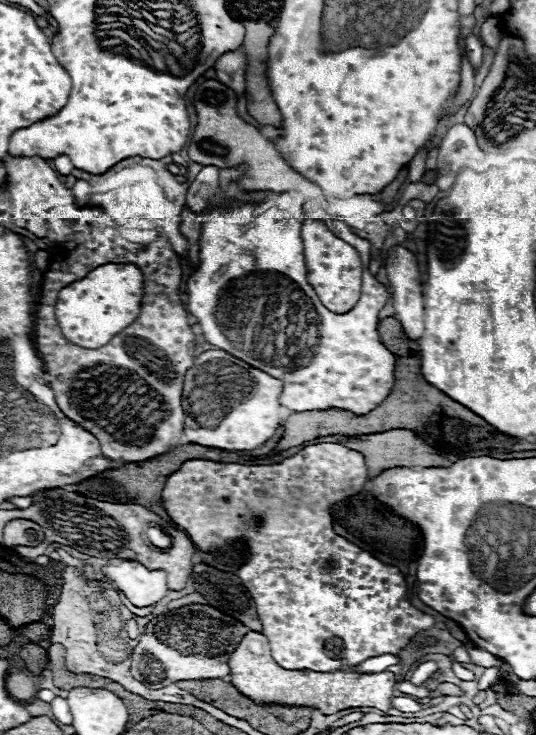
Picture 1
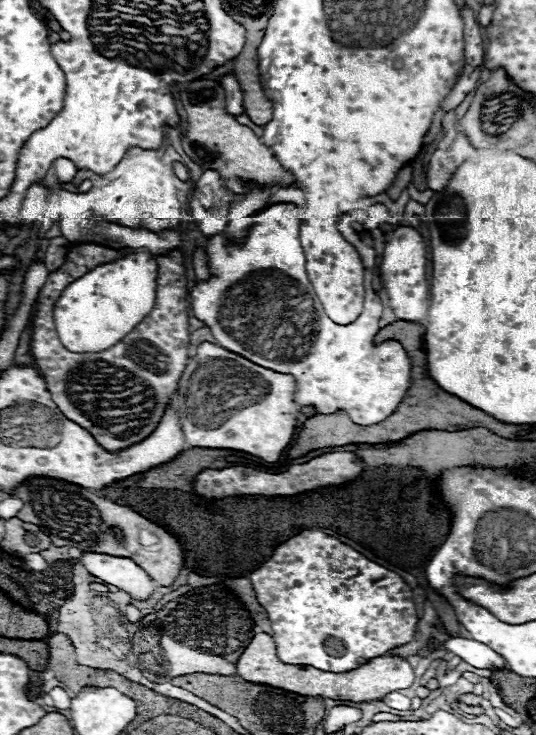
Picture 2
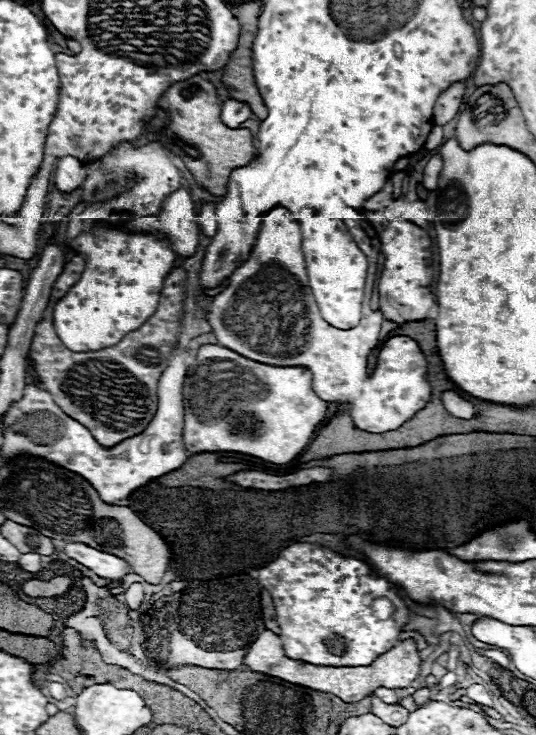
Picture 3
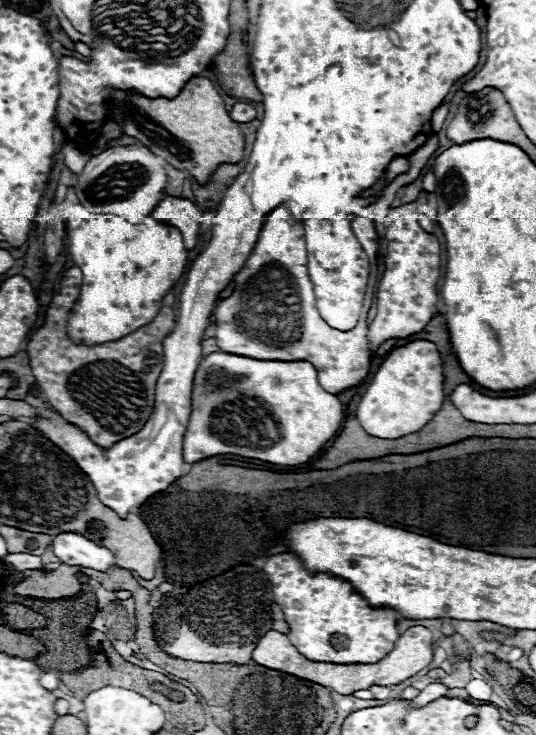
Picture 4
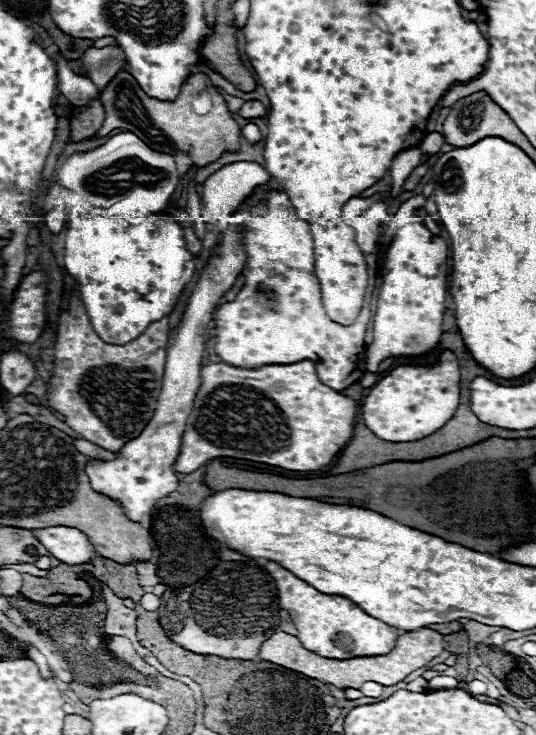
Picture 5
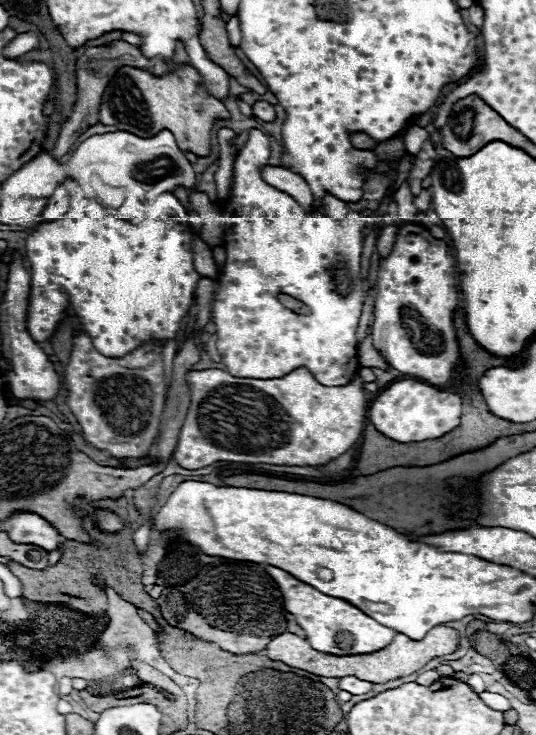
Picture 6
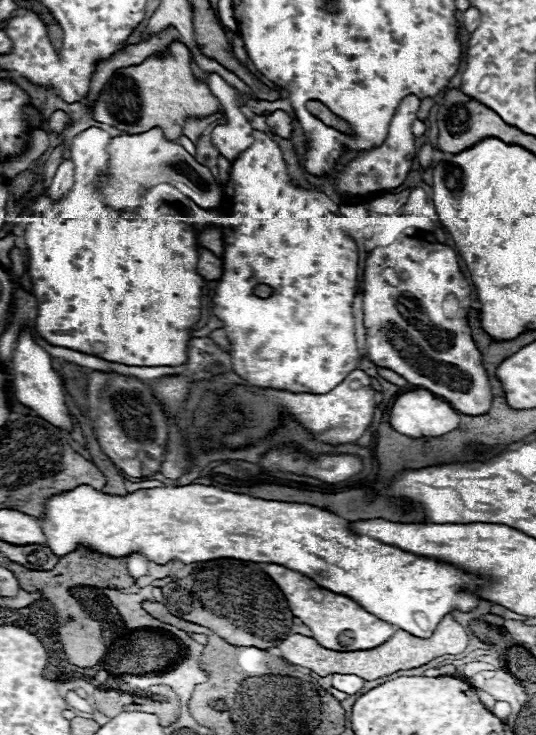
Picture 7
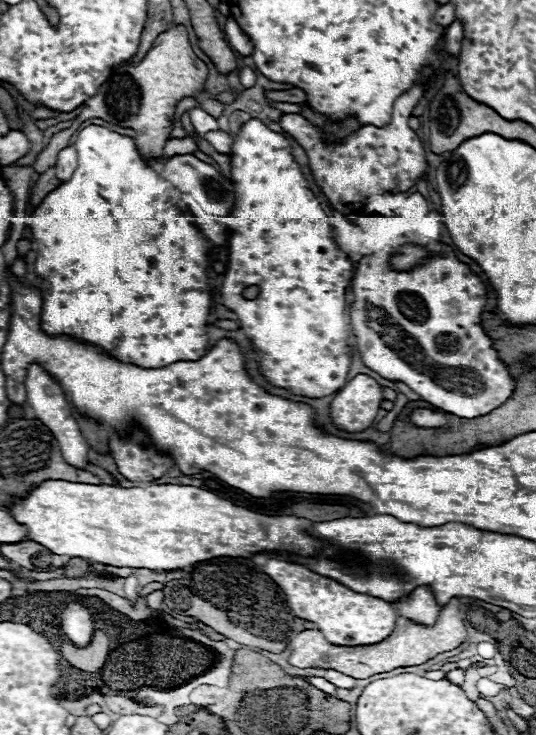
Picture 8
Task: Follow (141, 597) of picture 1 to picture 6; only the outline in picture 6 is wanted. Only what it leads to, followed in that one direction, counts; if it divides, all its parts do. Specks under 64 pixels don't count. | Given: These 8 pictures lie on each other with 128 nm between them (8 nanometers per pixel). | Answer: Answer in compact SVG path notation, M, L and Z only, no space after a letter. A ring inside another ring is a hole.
M12 512L4 524L12 542L32 542L48 552L60 544L60 534L34 512Z

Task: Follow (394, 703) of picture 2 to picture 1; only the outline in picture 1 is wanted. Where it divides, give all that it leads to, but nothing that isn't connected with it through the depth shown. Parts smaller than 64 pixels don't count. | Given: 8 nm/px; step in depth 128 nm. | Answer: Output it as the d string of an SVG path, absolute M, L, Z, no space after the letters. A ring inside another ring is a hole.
M394 696L392 706L400 712L418 712L422 708L412 696Z

